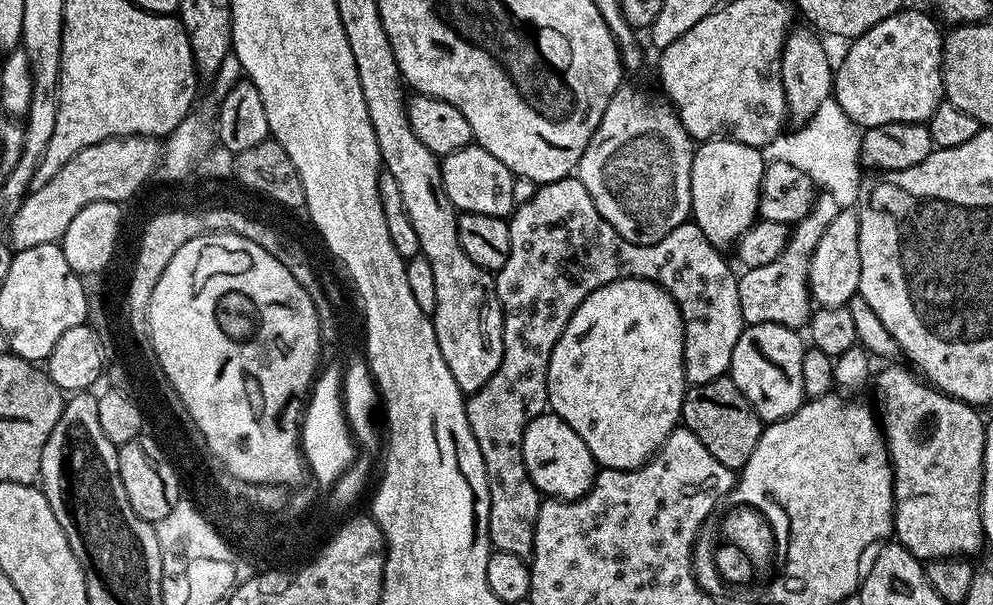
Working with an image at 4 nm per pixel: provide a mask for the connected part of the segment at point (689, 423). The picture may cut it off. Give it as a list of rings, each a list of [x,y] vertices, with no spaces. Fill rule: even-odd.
[[[727,375],[719,376],[717,380],[705,384],[691,385],[684,393],[684,405],[680,415],[683,427],[692,431],[698,442],[702,442],[702,446],[706,446],[706,450],[710,450],[710,454],[714,454],[714,458],[718,458],[718,462],[722,462],[722,466],[727,468],[733,470],[743,468],[750,454],[754,454],[754,446],[758,446],[758,438],[762,431],[760,415],[750,406],[750,402],[746,402],[738,386],[734,386],[734,382]]]

